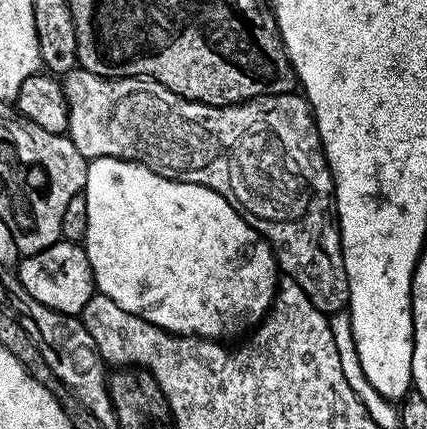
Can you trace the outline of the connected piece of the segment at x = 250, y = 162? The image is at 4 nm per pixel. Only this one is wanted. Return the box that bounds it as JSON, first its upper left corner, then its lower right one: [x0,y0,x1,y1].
[62,70,351,314]

